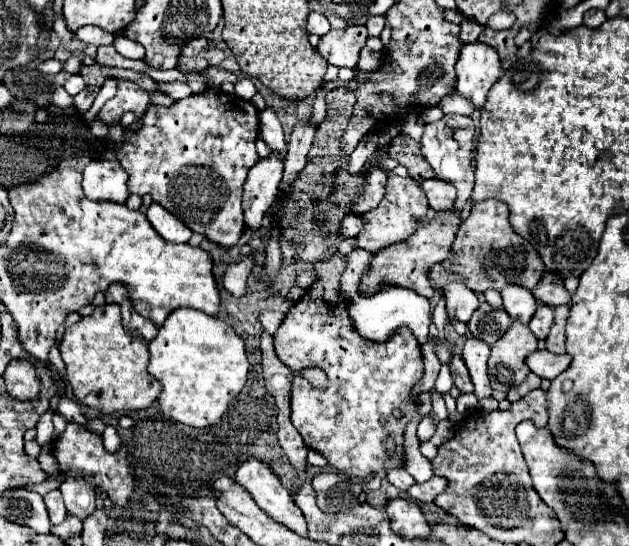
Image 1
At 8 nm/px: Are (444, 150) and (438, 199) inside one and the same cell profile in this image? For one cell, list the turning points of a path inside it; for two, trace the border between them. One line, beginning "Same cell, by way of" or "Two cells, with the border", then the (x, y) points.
Two cells, with the border (433, 176), (436, 177), (436, 179), (446, 180), (448, 183), (455, 185), (456, 191), (458, 192), (455, 207)

